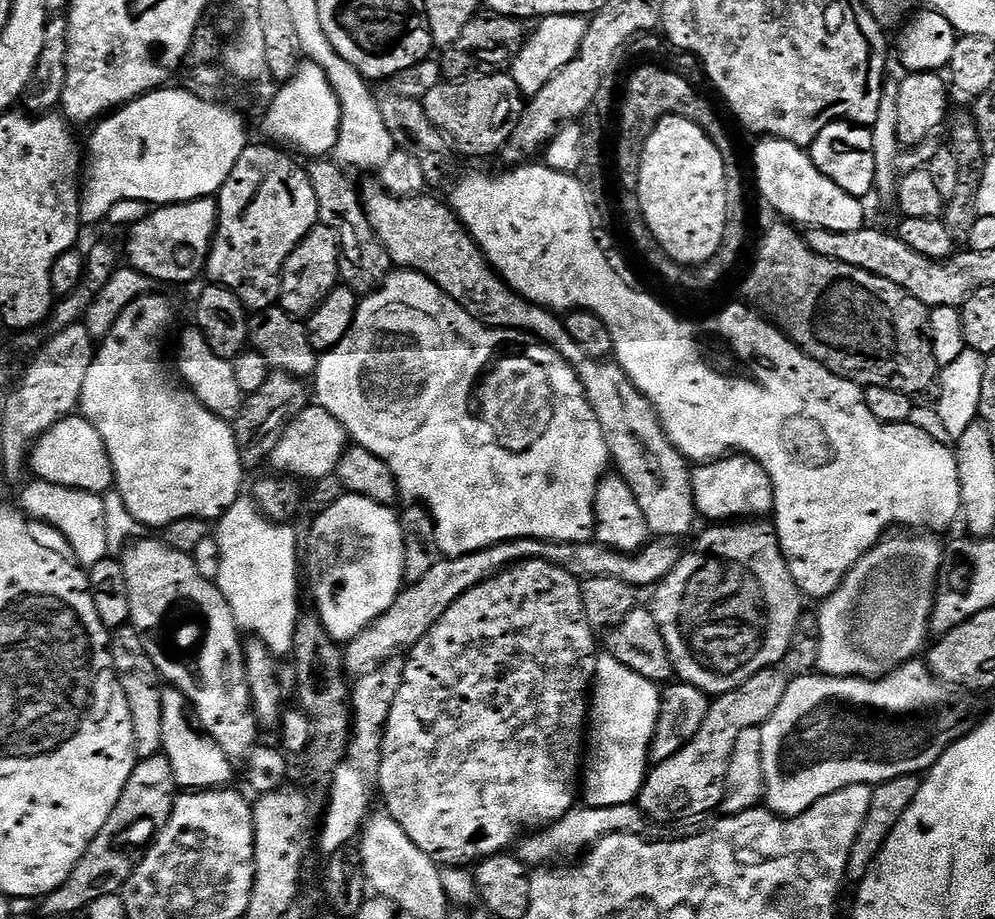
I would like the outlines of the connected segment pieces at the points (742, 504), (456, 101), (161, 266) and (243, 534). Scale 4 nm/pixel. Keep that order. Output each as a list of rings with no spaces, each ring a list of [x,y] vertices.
[[[729,454],[719,460],[701,463],[692,473],[692,493],[697,513],[702,514],[708,522],[732,522],[737,518],[764,518],[773,511],[772,483],[766,470],[757,460],[743,454]]]
[[[497,74],[442,82],[424,96],[422,103],[430,122],[448,137],[459,155],[461,152],[464,156],[492,156],[514,134],[524,113],[526,97],[511,74]]]
[[[212,198],[188,200],[185,204],[165,204],[127,229],[128,245],[122,252],[128,255],[133,273],[153,282],[188,284],[205,271],[212,235],[216,233],[216,201]]]
[[[241,498],[220,517],[214,538],[220,547],[220,569],[214,583],[226,598],[241,633],[262,641],[277,658],[291,657],[295,624],[302,611],[296,597],[300,580],[296,577],[295,530],[267,520],[255,500]]]

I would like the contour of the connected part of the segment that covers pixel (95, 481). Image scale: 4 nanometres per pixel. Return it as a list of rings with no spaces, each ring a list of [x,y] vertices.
[[[73,414],[67,416],[65,420],[60,420],[46,434],[42,434],[39,440],[32,445],[30,453],[30,472],[38,480],[44,480],[48,484],[57,484],[67,488],[75,488],[78,492],[91,492],[93,494],[107,493],[107,488],[111,489],[114,484],[114,473],[112,463],[106,454],[104,439],[94,430],[94,426],[83,415]]]

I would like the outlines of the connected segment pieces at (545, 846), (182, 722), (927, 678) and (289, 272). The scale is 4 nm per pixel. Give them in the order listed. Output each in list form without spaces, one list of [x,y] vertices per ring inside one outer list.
[[[635,803],[606,806],[605,808],[577,806],[571,812],[566,813],[561,820],[556,820],[547,828],[525,835],[519,841],[518,855],[522,863],[529,866],[556,866],[559,865],[559,860],[574,859],[573,861],[575,861],[604,836],[615,832],[628,832],[632,836],[647,837],[649,835],[648,827],[650,827],[648,817],[640,811]]]
[[[169,687],[163,693],[161,705],[164,707],[161,728],[162,752],[170,762],[170,770],[174,774],[177,785],[184,790],[215,790],[231,785],[234,761],[226,754],[222,754],[222,746],[218,746],[218,742],[214,742],[214,738],[210,738],[210,734],[206,734],[206,730],[200,724],[200,719],[196,717],[188,703],[187,695],[176,688]]]
[[[909,662],[902,665],[901,668],[894,669],[889,676],[881,676],[875,680],[865,680],[862,676],[825,676],[823,674],[809,674],[789,679],[786,694],[782,694],[782,702],[778,702],[778,710],[774,710],[771,718],[760,728],[762,734],[762,778],[764,779],[763,803],[768,811],[776,813],[777,816],[791,818],[801,816],[802,813],[810,811],[815,804],[835,797],[838,790],[851,784],[875,786],[899,776],[927,773],[928,769],[938,762],[938,758],[942,758],[942,754],[950,745],[967,736],[976,727],[978,715],[976,716],[976,704],[971,699],[975,700],[971,695],[941,683],[920,662]]]
[[[317,223],[315,228],[298,242],[298,246],[286,258],[284,268],[280,271],[280,298],[278,306],[283,312],[289,312],[297,318],[307,318],[312,311],[338,287],[340,280],[340,239],[330,226]]]

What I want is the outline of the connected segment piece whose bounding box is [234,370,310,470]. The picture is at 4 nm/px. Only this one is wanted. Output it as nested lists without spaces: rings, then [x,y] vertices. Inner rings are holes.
[[[273,370],[266,378],[266,383],[245,399],[234,421],[240,464],[245,470],[258,467],[263,460],[265,463],[271,457],[274,446],[278,446],[282,434],[286,434],[286,426],[290,426],[290,422],[294,422],[294,418],[298,418],[298,414],[309,407],[310,388],[304,384],[307,383],[299,376]]]

